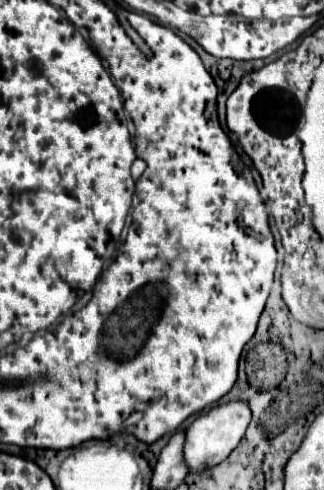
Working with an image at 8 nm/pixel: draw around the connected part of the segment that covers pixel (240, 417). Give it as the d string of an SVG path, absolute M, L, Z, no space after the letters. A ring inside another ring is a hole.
M230 401L226 405L218 405L206 415L200 415L188 429L186 429L186 443L184 443L184 463L188 467L188 473L204 471L204 467L216 467L222 463L240 443L248 423L252 419L252 413L246 403L242 401Z

